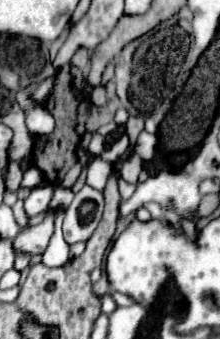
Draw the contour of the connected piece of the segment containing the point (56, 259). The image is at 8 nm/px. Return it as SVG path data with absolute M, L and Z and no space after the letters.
M60 213L55 218L55 234L53 234L53 238L51 238L51 242L43 254L45 266L57 268L57 266L67 264L67 260L69 260L69 244L65 242L62 231L63 217L64 213Z

